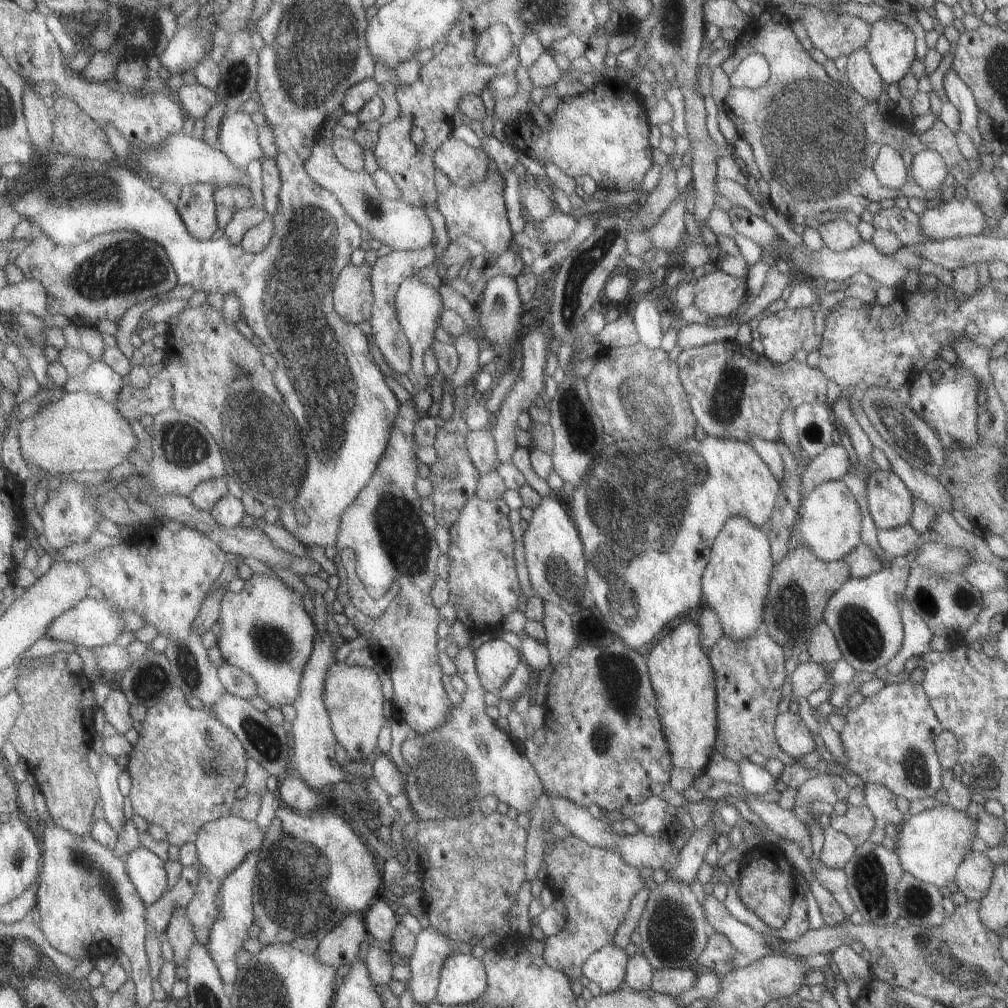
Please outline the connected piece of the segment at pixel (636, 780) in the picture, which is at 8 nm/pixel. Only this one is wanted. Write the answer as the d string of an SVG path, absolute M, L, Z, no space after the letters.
M617 640L617 642L613 642L613 644L602 647L588 646L585 642L579 642L571 651L567 664L553 668L553 672L547 682L547 688L548 693L545 703L543 704L545 708L543 728L547 733L547 738L544 744L539 748L532 747L529 744L526 751L526 755L530 758L531 764L534 764L537 776L539 776L543 783L543 792L551 797L560 797L561 799L570 800L577 804L577 806L582 806L583 808L596 804L602 811L621 811L622 808L629 803L639 804L642 800L650 796L658 796L663 788L669 785L668 778L673 768L670 763L668 746L665 742L665 734L662 732L661 719L658 716L657 702L654 700L654 691L650 684L646 658L643 656L642 651L632 649L628 644L625 644L623 640Z

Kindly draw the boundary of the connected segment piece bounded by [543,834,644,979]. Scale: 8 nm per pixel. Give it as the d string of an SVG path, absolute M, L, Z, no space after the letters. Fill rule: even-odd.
M573 834L564 840L557 839L552 849L547 848L545 863L544 874L555 880L555 890L565 904L568 919L566 927L559 934L551 935L545 940L543 957L547 964L564 972L570 979L579 979L582 974L582 964L594 952L613 943L615 932L624 924L625 914L637 892L642 890L644 880L639 878L639 868L627 864L621 854L593 846Z

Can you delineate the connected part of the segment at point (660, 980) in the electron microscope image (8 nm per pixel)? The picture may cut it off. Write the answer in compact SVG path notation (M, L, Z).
M660 968L653 970L650 989L676 997L680 992L689 990L696 982L693 968Z

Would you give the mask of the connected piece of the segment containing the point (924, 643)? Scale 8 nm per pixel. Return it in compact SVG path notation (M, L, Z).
M898 598L896 605L902 620L902 645L899 652L884 664L887 672L894 675L903 670L903 664L909 656L918 657L929 651L933 636L929 627L911 610L905 600Z

